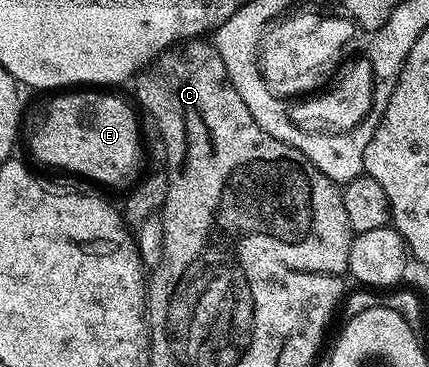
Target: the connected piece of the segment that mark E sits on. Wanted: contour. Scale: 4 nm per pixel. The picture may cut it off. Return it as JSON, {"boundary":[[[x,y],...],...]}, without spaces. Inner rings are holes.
{"boundary":[[[65,90],[54,95],[57,97],[46,106],[45,113],[29,140],[29,148],[33,151],[34,158],[49,168],[62,168],[65,172],[86,176],[87,179],[94,180],[97,184],[106,184],[109,188],[132,185],[138,175],[137,167],[141,164],[141,132],[137,129],[134,105],[129,105],[127,101],[120,100],[109,92],[112,91]]]}

